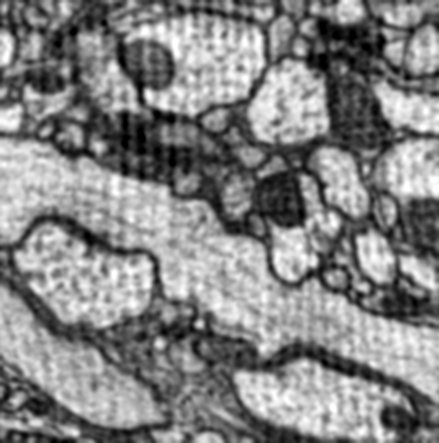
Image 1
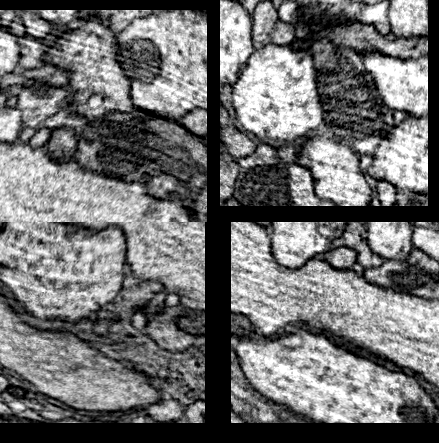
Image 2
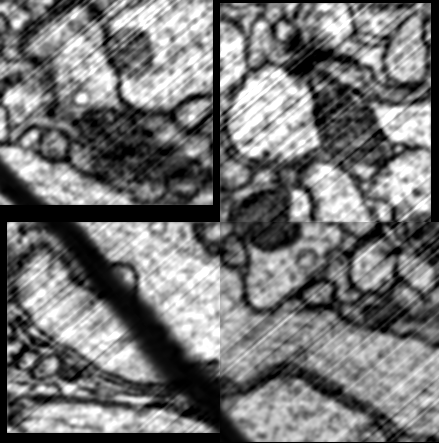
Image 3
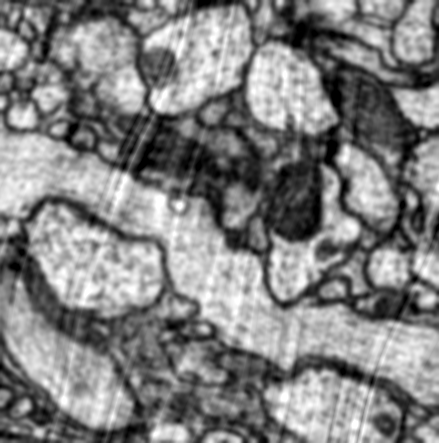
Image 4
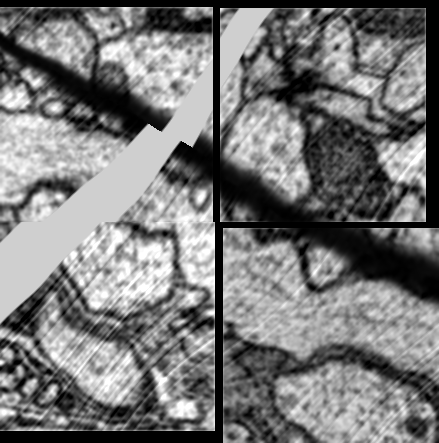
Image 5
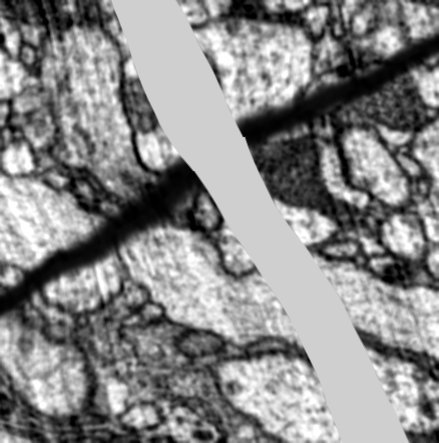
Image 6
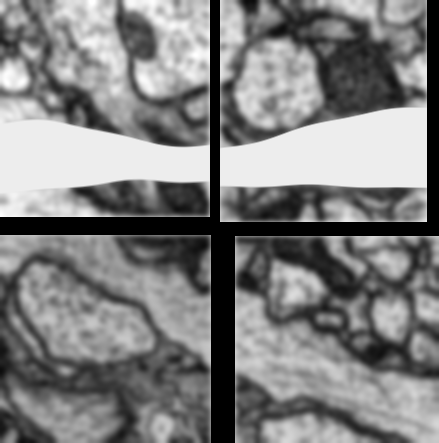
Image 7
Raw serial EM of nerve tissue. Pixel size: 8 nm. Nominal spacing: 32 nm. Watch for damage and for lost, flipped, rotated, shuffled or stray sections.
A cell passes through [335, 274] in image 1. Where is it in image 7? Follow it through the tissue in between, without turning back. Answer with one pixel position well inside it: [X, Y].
[326, 319]

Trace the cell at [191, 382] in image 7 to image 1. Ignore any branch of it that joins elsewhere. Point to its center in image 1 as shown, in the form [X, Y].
[183, 357]

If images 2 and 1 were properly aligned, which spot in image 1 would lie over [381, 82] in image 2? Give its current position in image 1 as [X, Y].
[387, 109]

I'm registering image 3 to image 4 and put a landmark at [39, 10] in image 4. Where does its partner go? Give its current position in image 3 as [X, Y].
[13, 4]

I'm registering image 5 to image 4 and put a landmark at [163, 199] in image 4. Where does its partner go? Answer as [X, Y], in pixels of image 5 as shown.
[186, 191]

